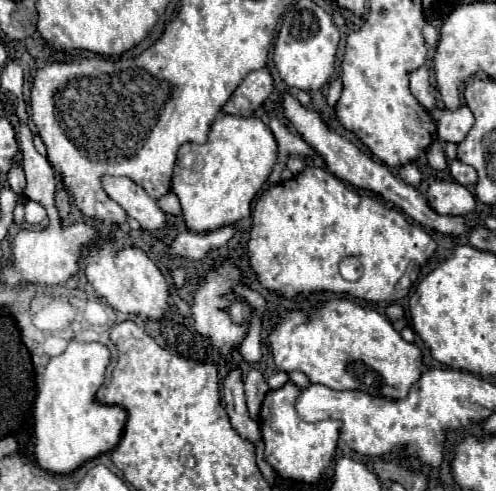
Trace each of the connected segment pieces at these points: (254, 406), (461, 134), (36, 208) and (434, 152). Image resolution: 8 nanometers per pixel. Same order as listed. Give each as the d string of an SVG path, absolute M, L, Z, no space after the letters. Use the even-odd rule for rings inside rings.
M251 368L251 372L245 378L245 398L247 398L247 410L253 420L257 420L257 412L261 408L261 402L265 394L269 392L267 382L263 380L261 372L257 368Z
M461 106L455 112L433 110L431 116L437 124L437 138L441 142L459 144L461 140L465 140L465 136L469 134L469 128L473 126L473 114L467 106Z
M27 200L25 204L25 222L29 224L39 224L41 220L45 220L47 214L45 214L45 208L33 200Z
M433 142L431 144L431 148L427 150L427 160L429 160L429 166L433 170L445 170L447 168L447 156L443 152L441 142Z

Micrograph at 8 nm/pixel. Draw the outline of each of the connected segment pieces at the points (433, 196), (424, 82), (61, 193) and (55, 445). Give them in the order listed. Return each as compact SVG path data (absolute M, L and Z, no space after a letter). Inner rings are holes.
M433 182L427 192L429 206L439 214L467 216L475 210L475 196L459 182Z
M421 66L411 74L411 92L427 110L437 108L437 90L431 84L431 72L427 66Z
M57 188L55 204L57 204L57 210L59 210L61 220L65 220L65 218L67 218L67 214L69 214L69 206L71 206L71 202L69 202L69 194L67 194L63 188Z
M71 340L67 350L45 366L43 390L35 400L35 458L47 472L71 474L87 460L117 446L127 420L125 410L95 400L109 362L111 350L105 344Z

